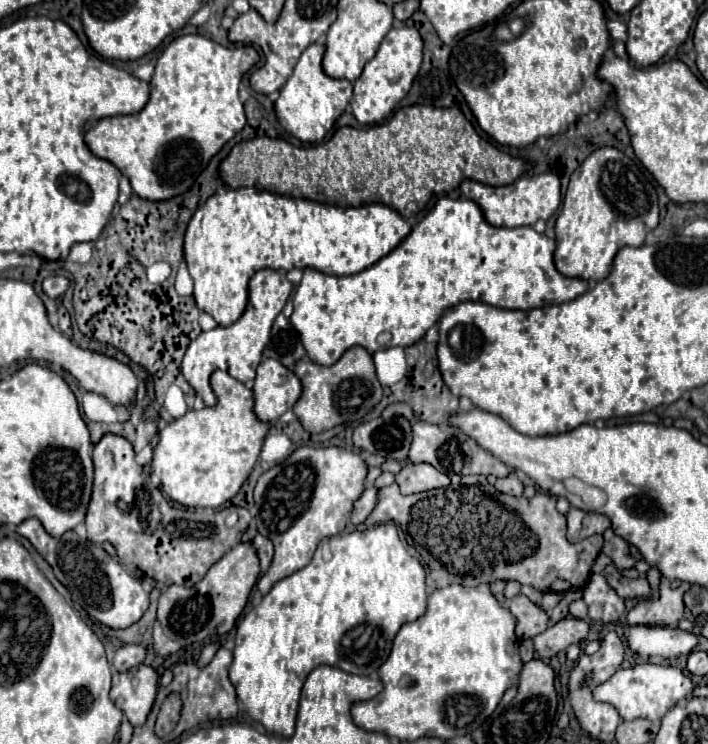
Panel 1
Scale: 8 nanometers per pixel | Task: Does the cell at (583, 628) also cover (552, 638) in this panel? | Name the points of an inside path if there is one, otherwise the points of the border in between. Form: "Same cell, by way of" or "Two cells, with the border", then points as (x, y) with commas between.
Same cell, by way of (569, 631)

